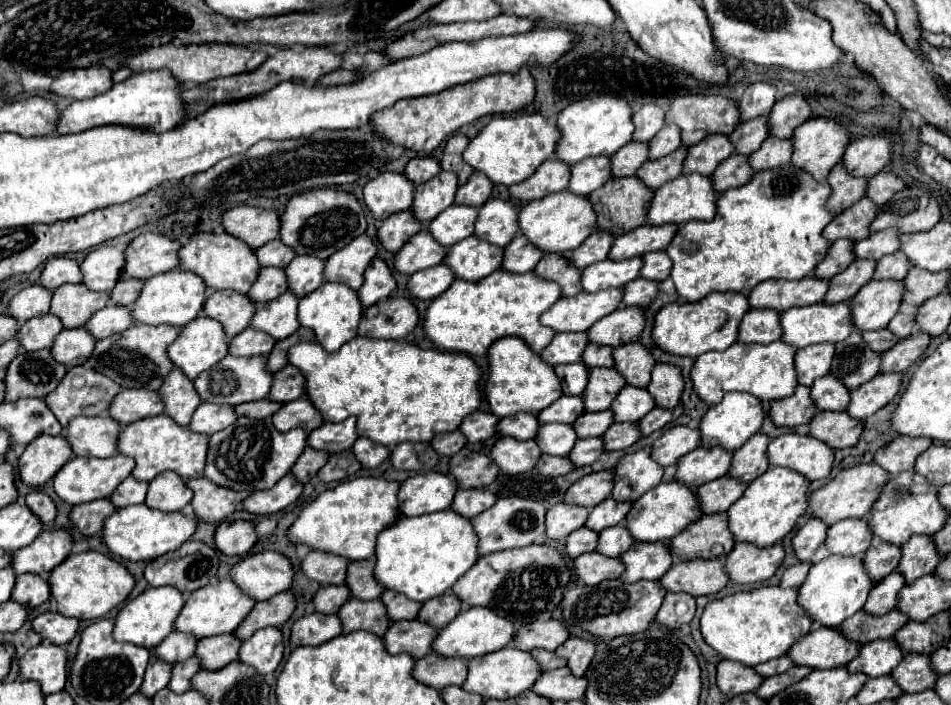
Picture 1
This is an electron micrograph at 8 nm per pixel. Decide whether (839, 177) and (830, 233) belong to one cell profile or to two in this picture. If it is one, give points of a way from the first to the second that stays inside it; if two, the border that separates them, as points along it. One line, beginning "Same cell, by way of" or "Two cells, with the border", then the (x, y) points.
Two cells, with the border (836, 214), (841, 214), (845, 209), (856, 205), (866, 196)

